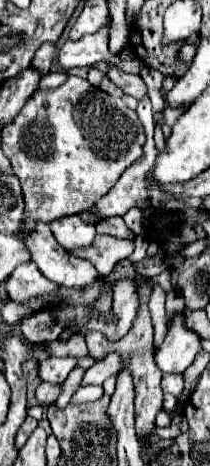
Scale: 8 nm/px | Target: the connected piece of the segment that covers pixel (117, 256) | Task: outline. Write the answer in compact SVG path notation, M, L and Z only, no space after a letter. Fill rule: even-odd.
M97 235L91 243L91 247L83 249L67 249L67 253L87 259L93 267L97 267L99 275L107 275L107 271L113 271L113 265L121 259L127 259L133 253L133 241L117 239L111 235Z

